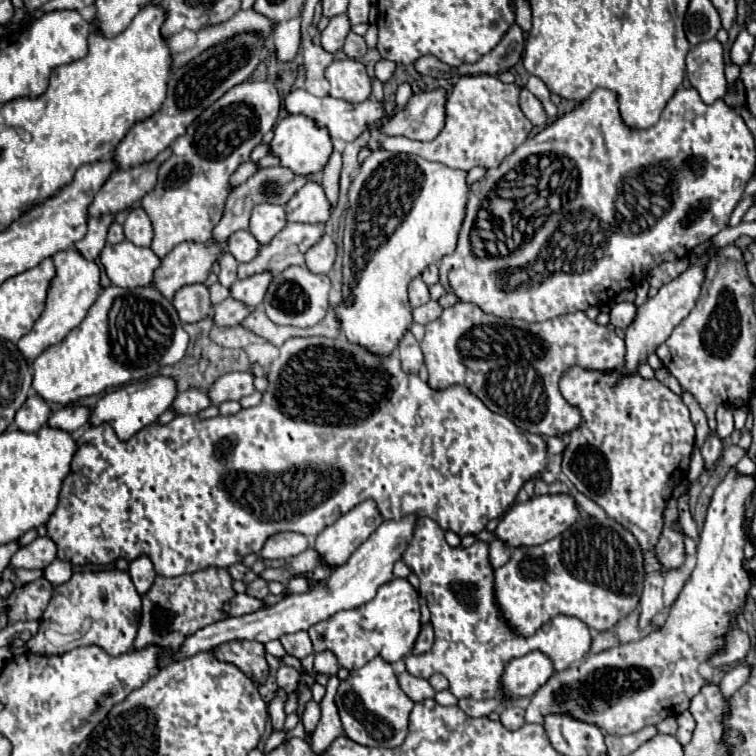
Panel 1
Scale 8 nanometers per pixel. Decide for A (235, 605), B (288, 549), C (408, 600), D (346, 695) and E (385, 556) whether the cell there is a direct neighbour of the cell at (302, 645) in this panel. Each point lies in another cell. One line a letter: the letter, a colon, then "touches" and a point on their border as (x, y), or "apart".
A: apart
B: apart
C: touches (310, 641)
D: apart
E: touches (292, 633)

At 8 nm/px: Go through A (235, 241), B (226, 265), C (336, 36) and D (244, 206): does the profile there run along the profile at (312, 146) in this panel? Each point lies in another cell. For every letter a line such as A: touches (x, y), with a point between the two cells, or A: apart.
A: apart
B: apart
C: apart
D: touches (293, 171)

